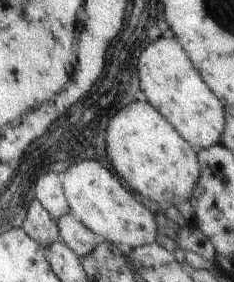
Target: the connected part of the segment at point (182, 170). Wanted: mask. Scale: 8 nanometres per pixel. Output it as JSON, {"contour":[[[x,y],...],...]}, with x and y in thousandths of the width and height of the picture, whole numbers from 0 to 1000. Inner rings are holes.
{"contour":[[[568,358],[474,411],[449,450],[449,535],[483,606],[568,677],[692,734],[799,709],[850,628],[829,528],[637,365]]]}

